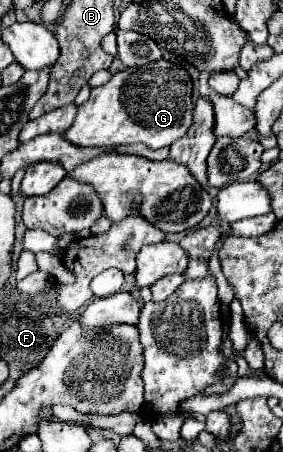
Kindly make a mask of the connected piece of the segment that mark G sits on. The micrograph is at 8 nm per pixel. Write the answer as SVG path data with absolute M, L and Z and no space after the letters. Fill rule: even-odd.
M157 60L157 62L149 62L145 66L139 66L139 68L125 68L117 74L113 74L107 84L93 88L89 100L79 106L73 126L63 136L77 146L113 148L113 146L121 146L121 144L143 142L143 144L151 146L153 150L159 150L159 148L171 146L175 140L187 136L187 130L193 124L193 108L195 108L193 80L191 80L189 72L183 66L173 64L169 60Z

